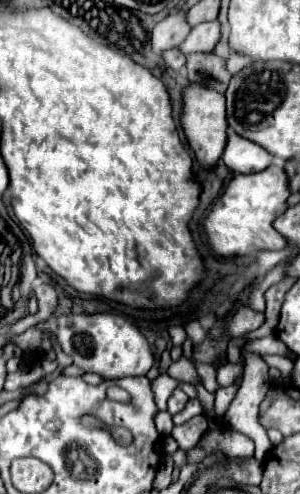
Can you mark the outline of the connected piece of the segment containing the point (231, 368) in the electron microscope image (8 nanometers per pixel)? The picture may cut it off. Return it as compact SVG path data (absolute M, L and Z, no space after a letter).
M225 364L217 368L217 382L219 386L229 386L233 384L233 380L237 380L237 372L241 372L243 366L239 364Z

